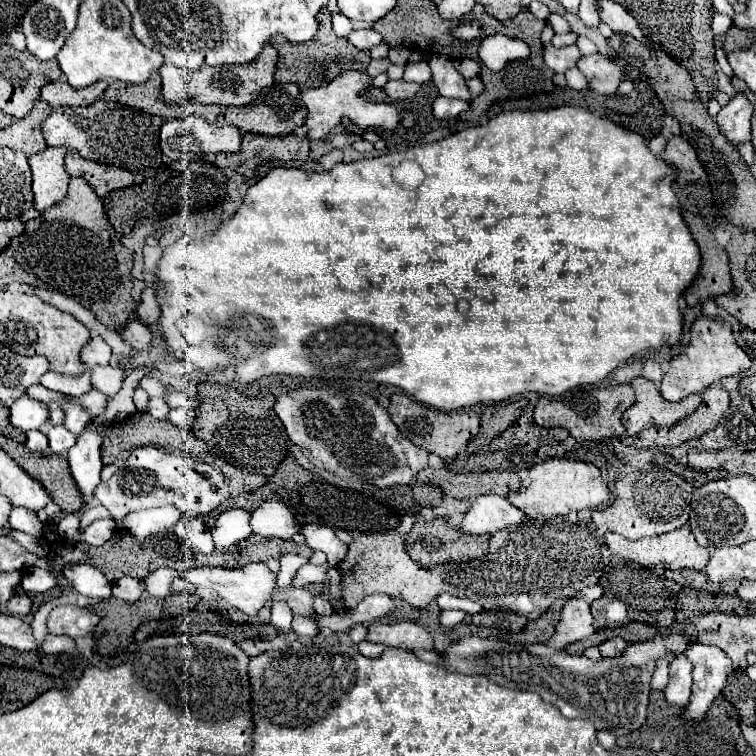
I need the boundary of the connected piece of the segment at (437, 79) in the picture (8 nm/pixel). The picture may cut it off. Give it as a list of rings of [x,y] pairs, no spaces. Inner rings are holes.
[[[432,55],[428,60],[432,68],[432,80],[438,88],[438,94],[444,98],[460,98],[470,100],[470,90],[460,72],[456,72],[453,61],[446,56]]]

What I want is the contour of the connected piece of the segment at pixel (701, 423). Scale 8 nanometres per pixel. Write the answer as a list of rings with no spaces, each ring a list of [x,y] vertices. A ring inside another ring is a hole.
[[[724,378],[724,382],[726,386],[716,382],[706,388],[702,404],[692,416],[668,428],[648,428],[636,436],[624,434],[624,444],[652,448],[652,444],[684,444],[684,440],[692,440],[692,436],[704,436],[708,428],[716,428],[716,424],[720,424],[720,416],[724,416],[724,408],[728,408],[728,378]]]

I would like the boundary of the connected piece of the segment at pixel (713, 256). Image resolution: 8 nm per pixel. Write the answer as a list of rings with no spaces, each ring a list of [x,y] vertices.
[[[684,212],[684,220],[702,252],[702,270],[694,280],[694,284],[684,294],[690,306],[698,306],[716,296],[730,294],[734,290],[734,284],[730,284],[730,266],[728,266],[730,262],[726,250],[714,240],[714,234],[708,228],[704,228],[704,222],[698,216],[690,212]]]

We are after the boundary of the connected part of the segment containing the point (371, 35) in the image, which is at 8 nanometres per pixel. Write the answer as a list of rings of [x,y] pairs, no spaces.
[[[354,30],[348,34],[348,40],[358,48],[358,50],[372,50],[374,46],[384,44],[386,40],[374,32],[374,30]]]

